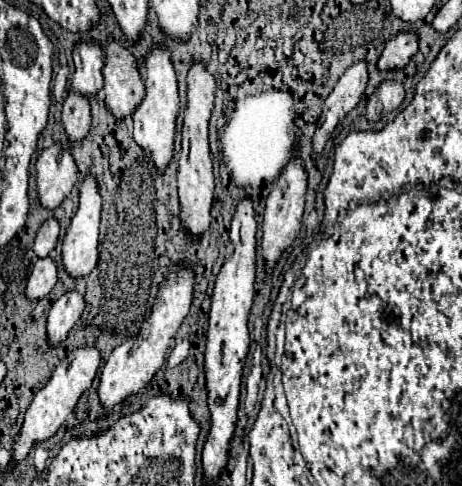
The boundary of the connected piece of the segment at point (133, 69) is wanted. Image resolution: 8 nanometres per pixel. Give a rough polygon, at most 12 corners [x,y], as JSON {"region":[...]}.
{"region":[[117,40],[103,52],[105,104],[127,118],[143,100],[133,52]]}

